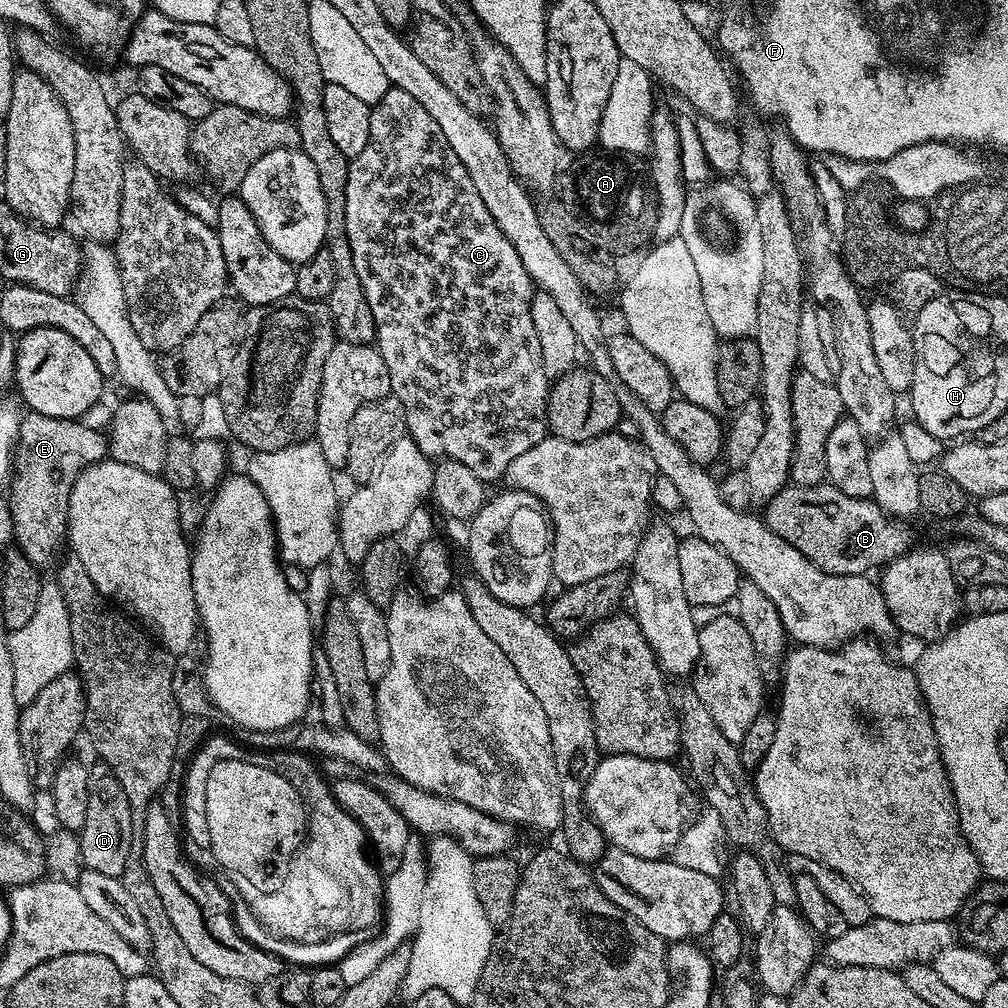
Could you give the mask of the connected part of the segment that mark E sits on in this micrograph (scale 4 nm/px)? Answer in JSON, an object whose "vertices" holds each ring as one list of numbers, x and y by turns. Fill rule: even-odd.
{"vertices":[[29,411,20,422,20,433,12,458,12,478,8,486,8,509,12,515,15,543,20,543,17,544,18,550,35,568,41,570,47,570,48,567,51,569,61,559,60,547,65,547,68,534,70,490,78,474,82,474,84,468,89,468,96,461,105,459,110,452,107,435,84,423,88,422,50,418,46,414,33,411]]}

